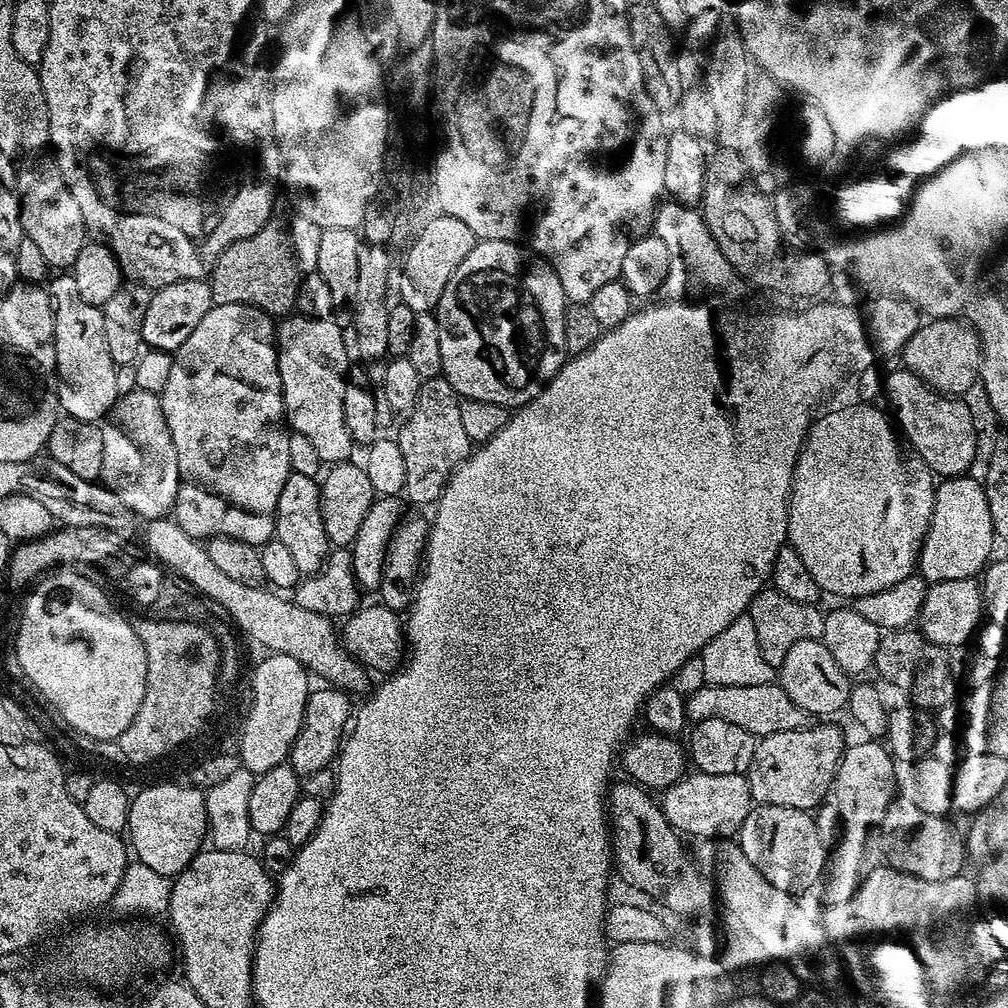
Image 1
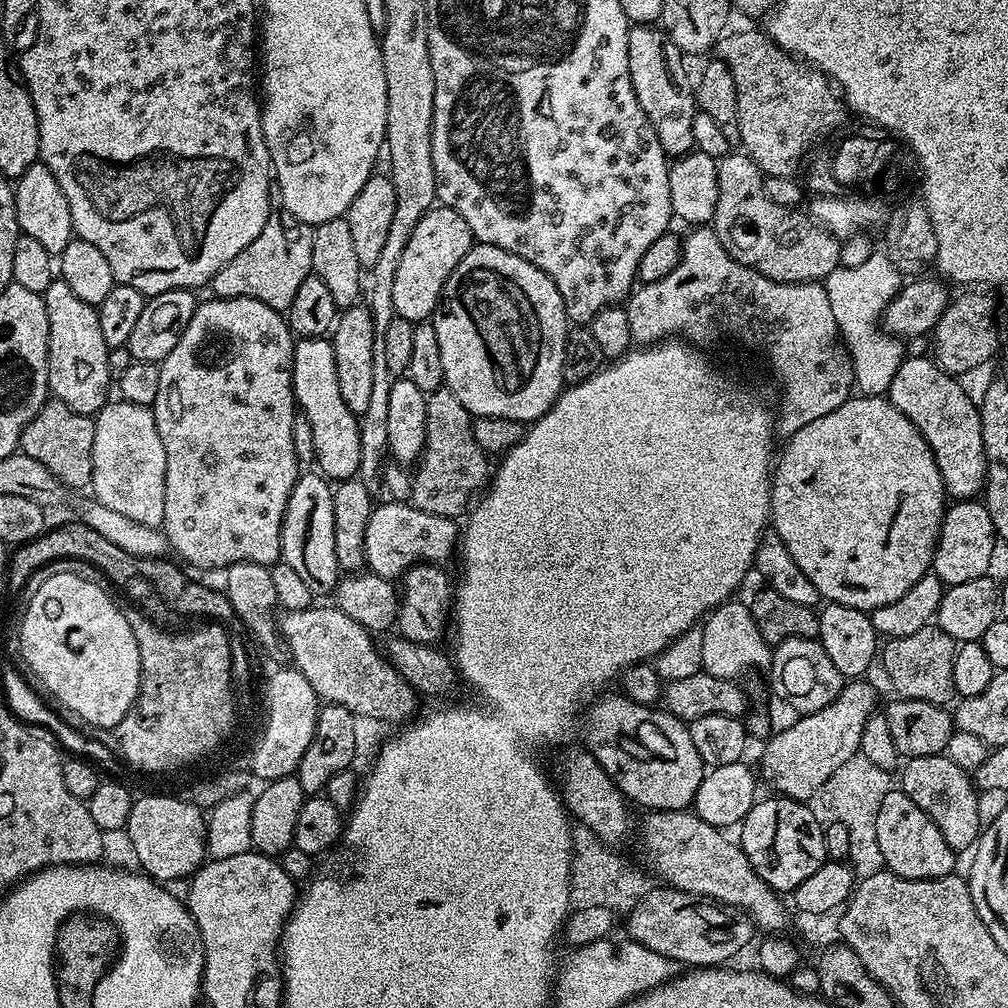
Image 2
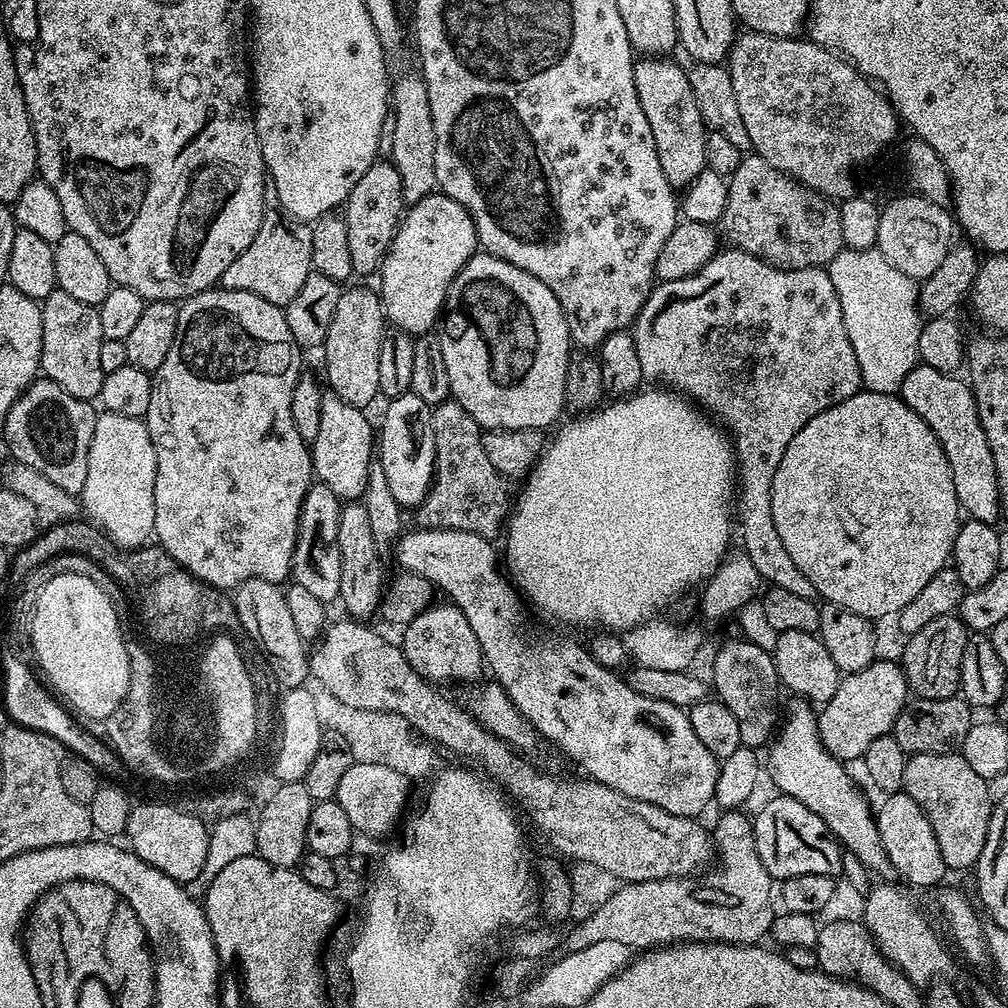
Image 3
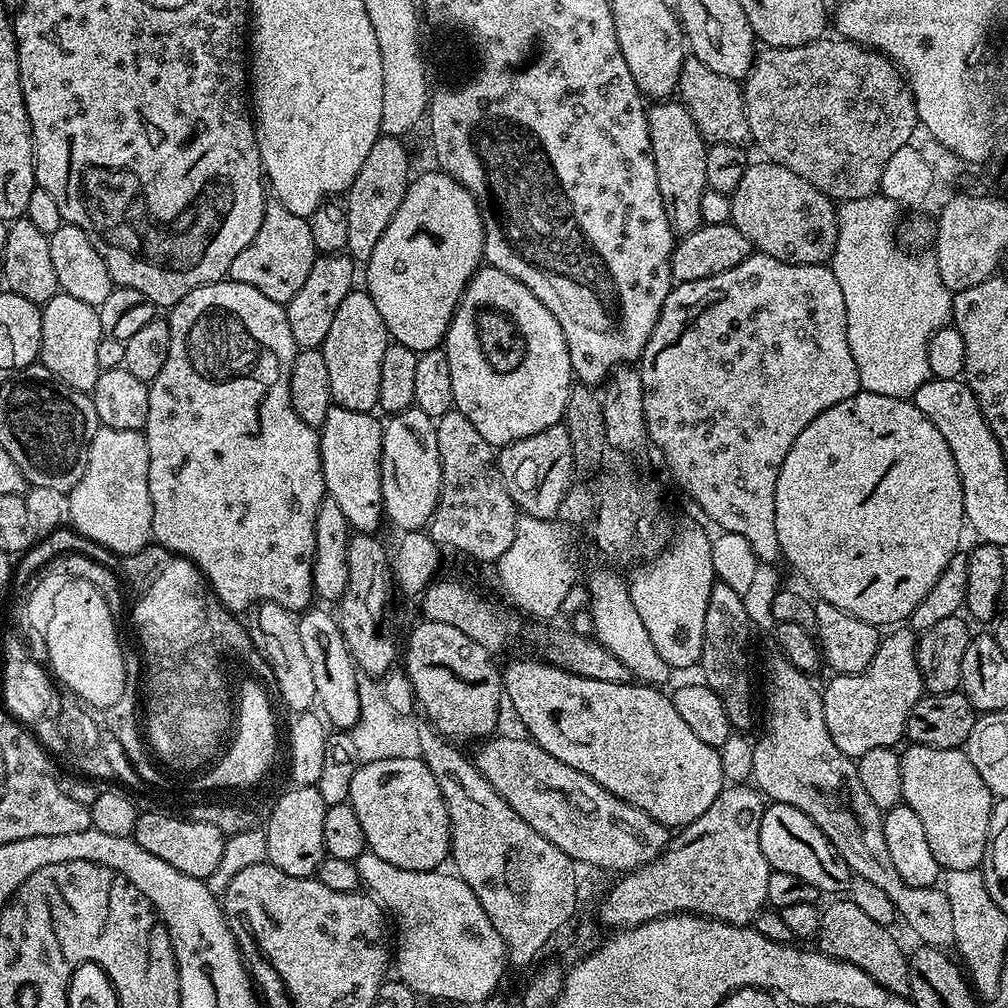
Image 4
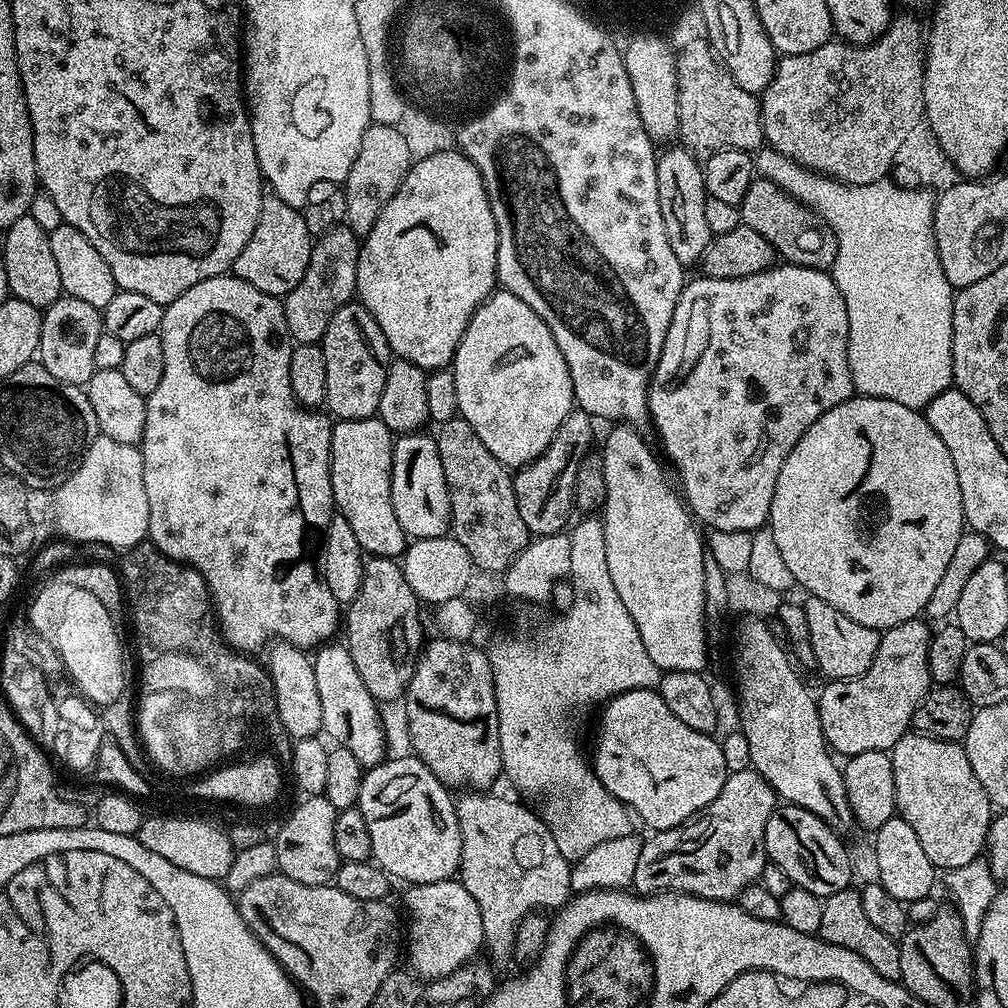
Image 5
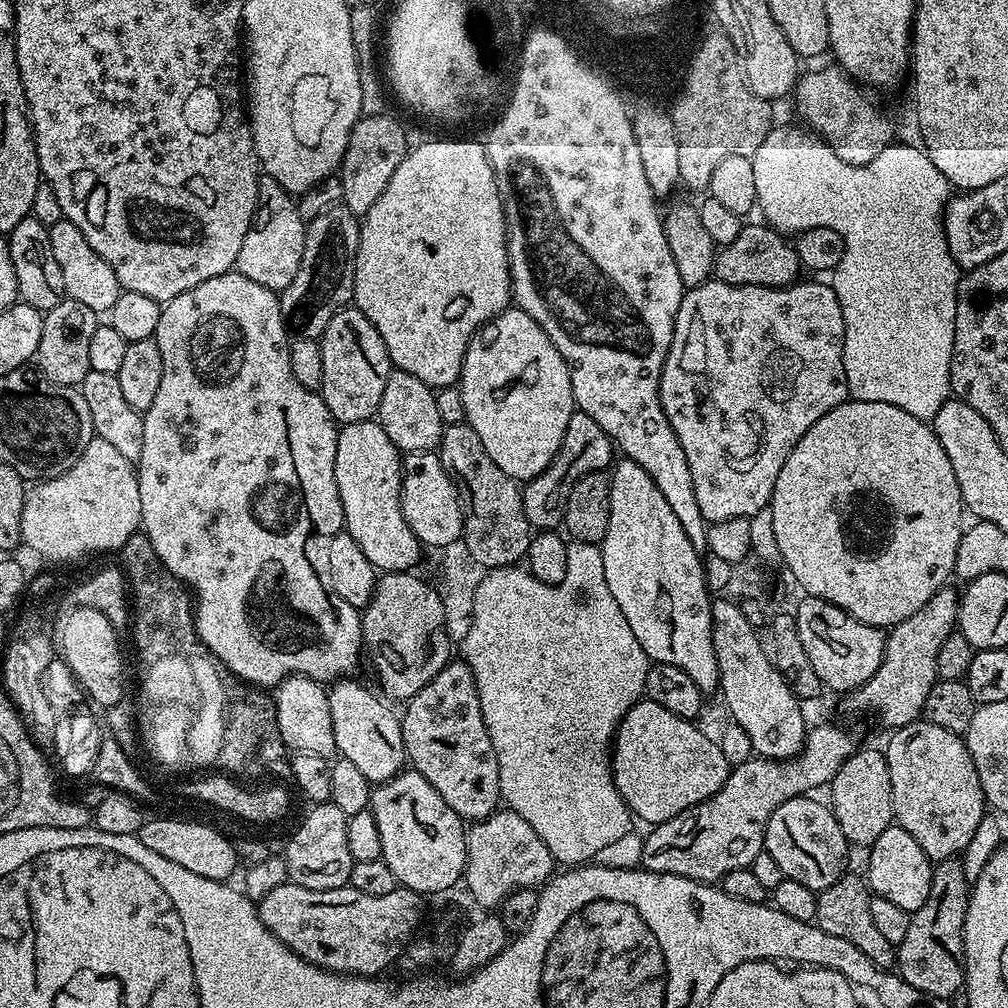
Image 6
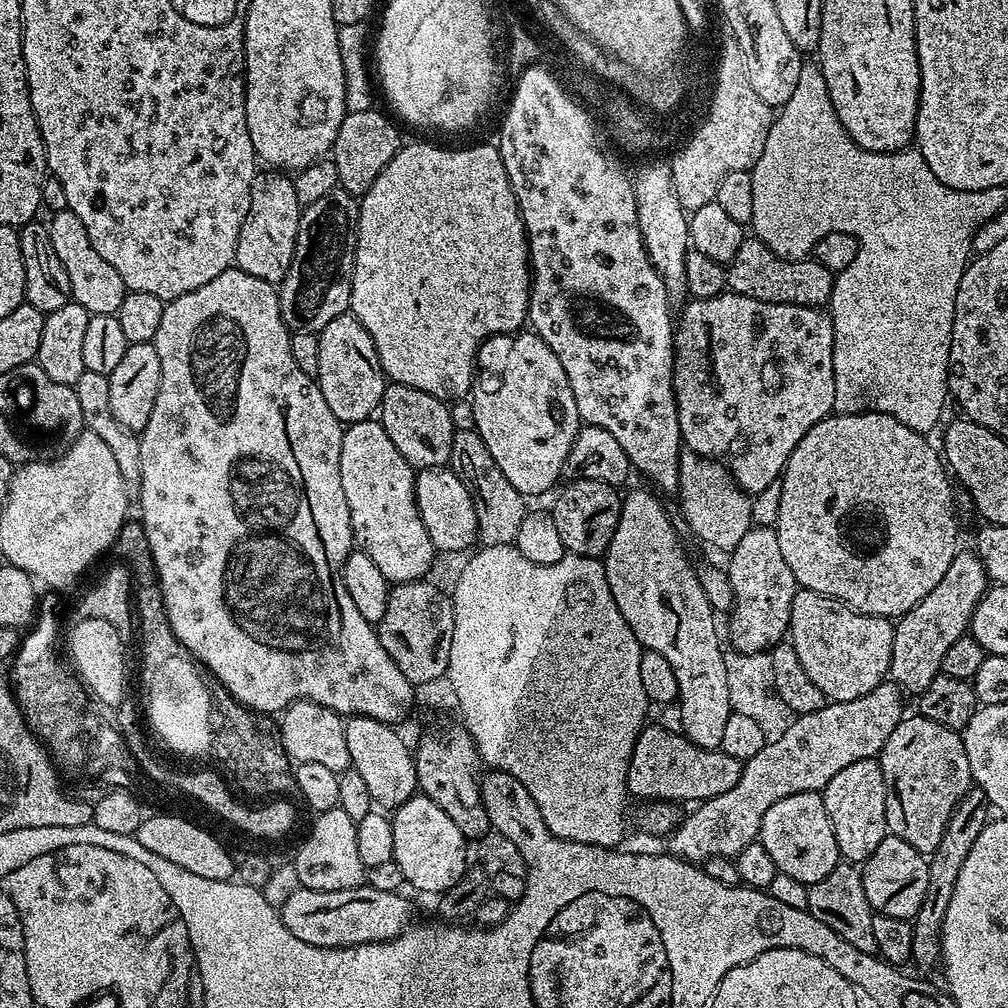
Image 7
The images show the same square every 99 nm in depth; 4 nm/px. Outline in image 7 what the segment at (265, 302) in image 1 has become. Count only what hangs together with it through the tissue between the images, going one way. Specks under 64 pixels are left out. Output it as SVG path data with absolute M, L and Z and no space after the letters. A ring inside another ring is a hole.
M280 170L257 171L250 186L250 210L246 210L246 222L242 222L242 230L238 234L235 267L246 274L254 274L254 278L262 278L262 282L277 286L281 284L294 258L294 242L298 242L301 211L291 175Z

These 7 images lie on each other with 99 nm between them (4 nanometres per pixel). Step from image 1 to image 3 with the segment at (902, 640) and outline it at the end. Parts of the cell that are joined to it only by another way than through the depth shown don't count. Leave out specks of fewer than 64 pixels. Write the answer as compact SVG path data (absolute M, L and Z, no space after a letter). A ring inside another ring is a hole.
M953 614L934 618L927 626L922 626L903 642L904 653L898 656L898 663L904 669L904 677L911 695L921 700L950 698L960 691L962 678L962 653L966 651L966 642L970 630L959 615Z

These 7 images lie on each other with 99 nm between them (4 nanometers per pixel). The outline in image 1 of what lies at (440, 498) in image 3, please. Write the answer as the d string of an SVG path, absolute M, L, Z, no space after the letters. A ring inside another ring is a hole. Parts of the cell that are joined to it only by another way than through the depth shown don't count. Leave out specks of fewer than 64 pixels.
M443 375L423 381L414 406L403 417L400 433L395 433L394 439L402 450L403 465L406 466L403 495L408 496L412 503L409 505L435 505L448 485L452 471L474 451L472 440L466 438L466 430L462 427L461 399Z

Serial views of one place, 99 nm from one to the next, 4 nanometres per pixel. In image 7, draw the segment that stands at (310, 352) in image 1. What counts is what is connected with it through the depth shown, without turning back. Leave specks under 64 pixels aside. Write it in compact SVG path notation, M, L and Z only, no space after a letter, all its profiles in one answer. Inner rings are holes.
M369 418L345 427L340 473L342 494L346 494L346 506L350 506L355 543L392 584L425 579L438 550L430 542L430 534L426 534L426 526L422 526L418 514L414 494L416 472L398 454L379 419Z

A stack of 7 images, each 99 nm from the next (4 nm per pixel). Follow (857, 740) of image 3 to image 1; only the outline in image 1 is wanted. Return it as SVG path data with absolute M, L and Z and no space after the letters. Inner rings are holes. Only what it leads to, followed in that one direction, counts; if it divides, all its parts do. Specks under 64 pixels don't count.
M816 722L807 728L759 737L746 773L756 804L815 810L825 803L832 790L832 781L836 779L836 766L844 757L846 747L843 730L828 723L832 722Z

